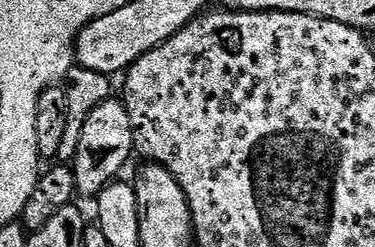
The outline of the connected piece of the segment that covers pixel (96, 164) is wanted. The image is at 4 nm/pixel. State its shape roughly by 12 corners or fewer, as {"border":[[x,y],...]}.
{"border":[[124,103],[83,122],[71,161],[78,193],[96,198],[134,156]]}

